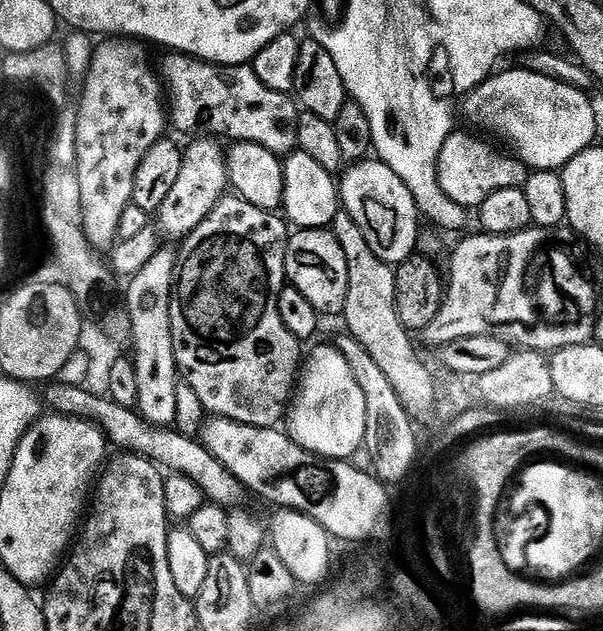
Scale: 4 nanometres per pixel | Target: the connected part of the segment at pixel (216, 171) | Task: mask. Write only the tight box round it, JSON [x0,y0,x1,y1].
[155,139,227,243]

